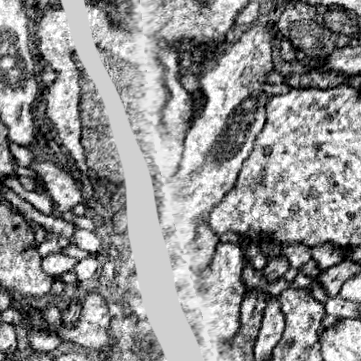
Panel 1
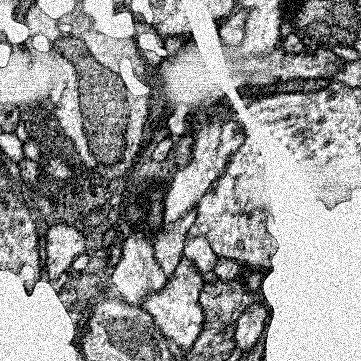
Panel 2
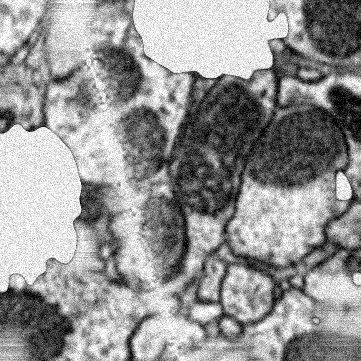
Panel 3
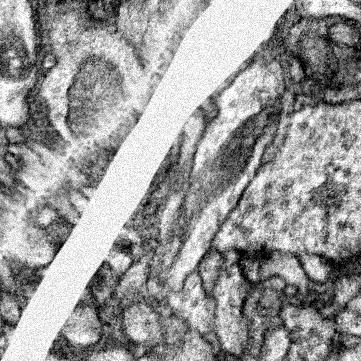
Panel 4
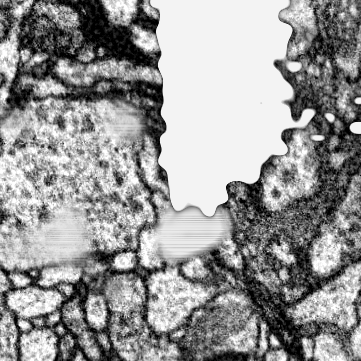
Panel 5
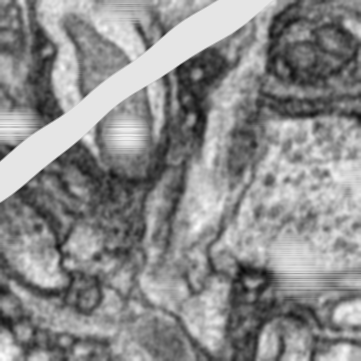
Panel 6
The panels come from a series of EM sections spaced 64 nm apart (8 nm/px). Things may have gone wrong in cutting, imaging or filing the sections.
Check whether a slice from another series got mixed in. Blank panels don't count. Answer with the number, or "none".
3

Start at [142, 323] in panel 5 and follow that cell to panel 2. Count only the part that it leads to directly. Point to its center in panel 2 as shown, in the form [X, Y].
[223, 301]

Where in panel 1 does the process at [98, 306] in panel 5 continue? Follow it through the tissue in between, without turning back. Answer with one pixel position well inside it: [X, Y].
[273, 322]

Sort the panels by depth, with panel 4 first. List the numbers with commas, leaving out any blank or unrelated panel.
4, 1, 6, 2, 5

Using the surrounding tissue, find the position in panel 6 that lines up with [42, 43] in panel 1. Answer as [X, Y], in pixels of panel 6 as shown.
[44, 16]

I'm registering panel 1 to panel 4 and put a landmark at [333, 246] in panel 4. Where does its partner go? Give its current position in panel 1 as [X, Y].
[344, 233]

